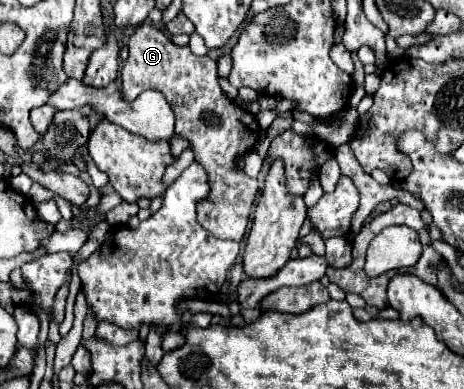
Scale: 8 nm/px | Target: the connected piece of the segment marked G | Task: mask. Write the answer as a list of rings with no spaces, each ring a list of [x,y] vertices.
[[[150,22],[140,24],[128,38],[130,54],[122,64],[122,98],[131,102],[144,90],[160,90],[176,114],[176,134],[190,140],[196,160],[206,168],[210,196],[198,202],[196,216],[210,234],[222,240],[242,240],[258,182],[244,172],[234,172],[234,160],[252,150],[258,140],[254,114],[236,106],[220,88],[216,64],[210,56],[194,56],[188,46],[176,46],[170,36]]]

